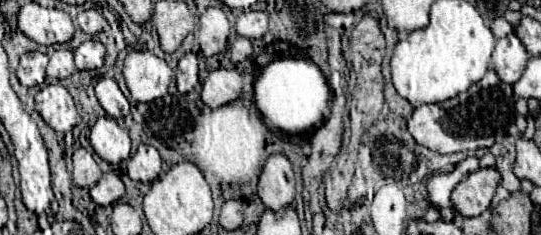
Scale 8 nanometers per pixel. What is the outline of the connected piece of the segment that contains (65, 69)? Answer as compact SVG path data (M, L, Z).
M70 49L54 51L50 55L48 75L50 77L56 77L56 79L66 79L72 73L74 73L74 55L72 55L72 51Z

